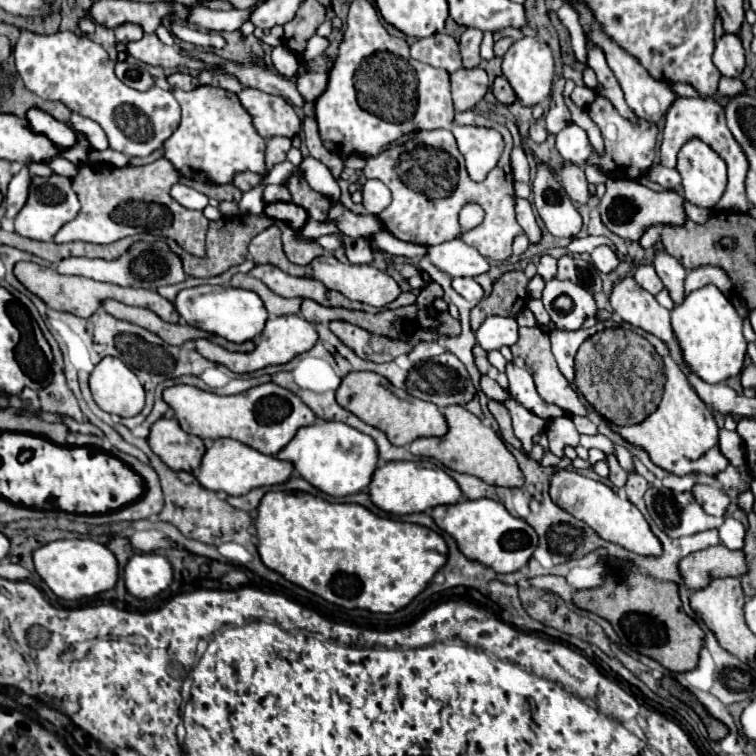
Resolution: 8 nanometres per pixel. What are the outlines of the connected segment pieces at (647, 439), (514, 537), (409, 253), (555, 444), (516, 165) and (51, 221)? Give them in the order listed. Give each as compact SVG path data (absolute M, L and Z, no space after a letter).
M642 329L642 337L646 338L655 348L655 350L662 356L664 360L664 370L666 370L666 388L664 388L664 398L658 406L658 410L654 414L650 414L642 424L638 426L611 426L612 431L620 434L626 442L630 442L632 446L636 448L642 448L650 460L660 466L662 470L670 472L670 474L676 474L676 476L684 476L684 474L704 474L704 476L716 476L718 472L726 470L726 466L730 464L728 458L720 452L718 448L718 426L716 426L716 420L712 416L712 410L698 398L696 390L688 384L686 376L682 374L682 370L678 368L678 364L672 360L666 344L654 335L644 332Z
M480 498L480 500L464 500L450 506L436 506L432 510L432 518L440 530L448 532L456 540L458 550L468 560L476 560L492 568L494 572L508 574L522 570L538 546L538 534L534 532L534 528L526 524L522 518L512 516L496 500Z
M378 232L372 238L372 248L384 250L384 252L394 254L394 256L406 256L406 258L414 258L414 256L424 256L426 254L426 250L420 244L402 242L398 238L394 238L390 232Z
M560 416L550 420L548 428L546 428L546 436L550 440L550 452L556 454L558 458L564 456L564 446L578 446L580 434L576 432L570 416Z
M514 146L510 160L512 160L514 178L520 182L528 182L528 158L520 146Z
M52 174L48 178L42 176L32 176L30 178L30 190L28 190L28 200L24 204L24 208L16 214L14 218L14 230L16 234L24 236L24 238L32 238L32 240L42 240L48 242L54 238L54 234L66 224L70 222L76 214L80 212L80 202L70 186L70 178L66 176L58 176Z

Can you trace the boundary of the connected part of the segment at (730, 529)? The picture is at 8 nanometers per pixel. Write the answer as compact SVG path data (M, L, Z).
M726 518L724 524L718 528L720 532L720 542L730 548L730 550L742 550L744 546L744 534L746 534L746 528L734 520L734 518Z

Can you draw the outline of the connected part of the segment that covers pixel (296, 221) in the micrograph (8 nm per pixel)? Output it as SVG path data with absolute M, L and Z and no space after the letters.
M272 202L272 204L264 204L264 214L268 218L282 220L284 224L288 224L294 230L302 228L304 222L306 222L306 218L308 218L308 214L300 206L296 206L292 202Z

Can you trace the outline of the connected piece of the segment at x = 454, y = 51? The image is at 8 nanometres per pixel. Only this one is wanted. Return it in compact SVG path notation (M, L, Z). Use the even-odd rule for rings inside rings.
M444 32L416 40L412 44L412 56L430 66L444 68L450 74L462 68L462 56L460 56L458 42L450 34L444 34Z

